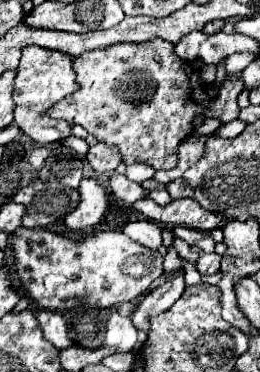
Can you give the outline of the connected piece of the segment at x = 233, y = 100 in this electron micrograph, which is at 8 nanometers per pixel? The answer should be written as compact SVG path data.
M151 39L143 43L119 43L103 51L87 51L73 61L79 89L55 103L49 115L67 123L83 125L97 141L119 147L125 163L145 161L159 169L177 165L177 145L193 131L195 117L219 117L221 123L239 115L237 95L243 83L227 77L219 97L207 95L207 85L199 79L193 65L179 61L173 43Z

